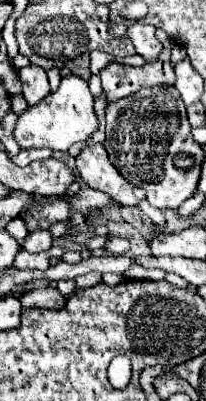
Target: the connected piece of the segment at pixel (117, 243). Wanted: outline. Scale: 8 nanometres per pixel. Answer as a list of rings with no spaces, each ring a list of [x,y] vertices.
[[[112,236],[108,242],[106,242],[105,249],[109,252],[109,248],[114,248],[114,255],[123,254],[128,250],[128,240],[122,237]]]

